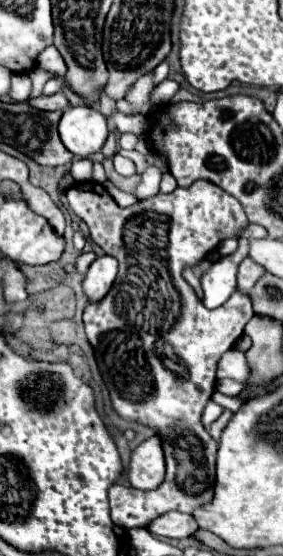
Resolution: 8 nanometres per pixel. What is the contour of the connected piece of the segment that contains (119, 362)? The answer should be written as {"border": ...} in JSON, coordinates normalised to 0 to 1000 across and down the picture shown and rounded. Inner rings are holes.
{"border":[[[693,326],[671,336],[629,336],[594,351],[558,347],[445,376],[417,372],[382,344],[346,349],[325,340],[360,344],[367,336],[353,329],[261,329],[233,344],[240,369],[311,405],[322,432],[424,473],[417,498],[382,531],[325,545],[325,624],[360,682],[389,703],[403,739],[452,757],[544,768],[551,779],[572,782],[587,818],[587,862],[558,879],[495,883],[473,876],[389,876],[389,923],[396,937],[424,948],[523,948],[580,923],[678,923],[693,912],[756,897],[763,793],[707,761],[707,746],[763,696],[763,646],[834,617],[898,559],[876,534],[820,534],[820,549],[784,549],[756,559],[728,556],[686,520],[650,505],[643,487],[700,477],[707,466],[721,469],[721,462],[763,451],[763,441],[792,430],[841,426],[876,408],[876,394],[848,362],[742,326]]]}

